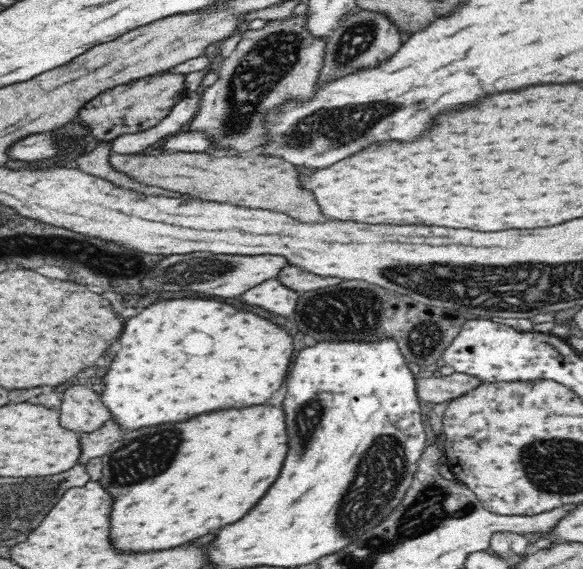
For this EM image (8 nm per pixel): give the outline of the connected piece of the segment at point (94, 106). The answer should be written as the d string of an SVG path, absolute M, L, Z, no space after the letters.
M167 70L150 76L141 77L127 85L117 85L96 95L91 101L87 101L83 109L79 109L79 123L87 125L97 142L110 143L120 135L143 131L157 125L169 115L171 108L184 98L187 92L186 75Z

